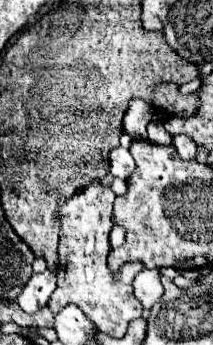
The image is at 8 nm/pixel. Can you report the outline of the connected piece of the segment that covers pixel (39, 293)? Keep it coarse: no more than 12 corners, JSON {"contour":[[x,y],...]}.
{"contour":[[36,273],[16,303],[34,313],[48,303],[56,289],[56,273]]}

